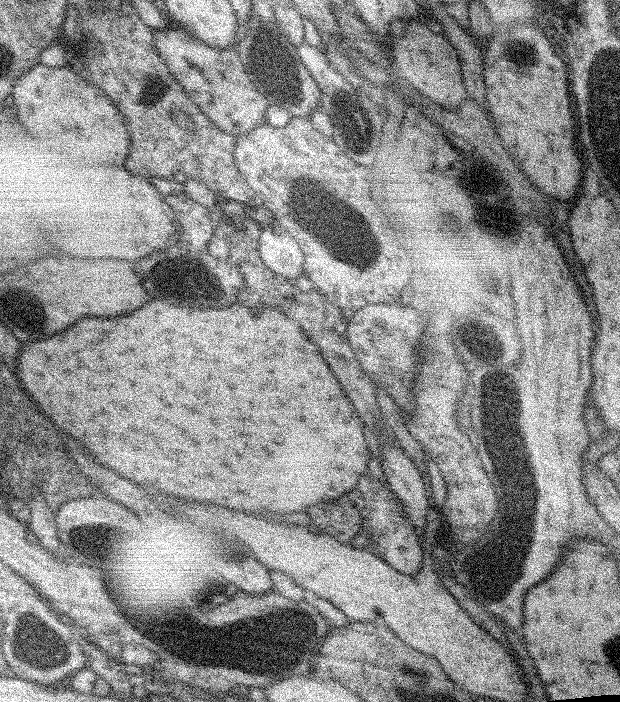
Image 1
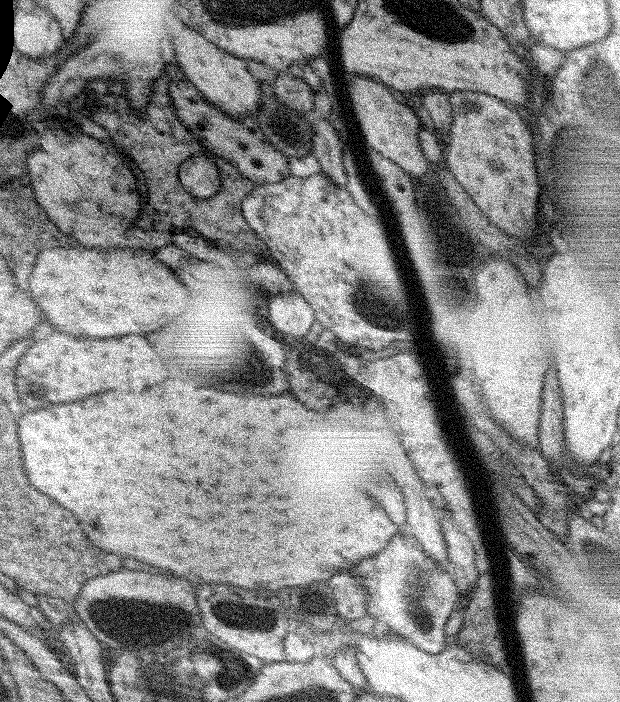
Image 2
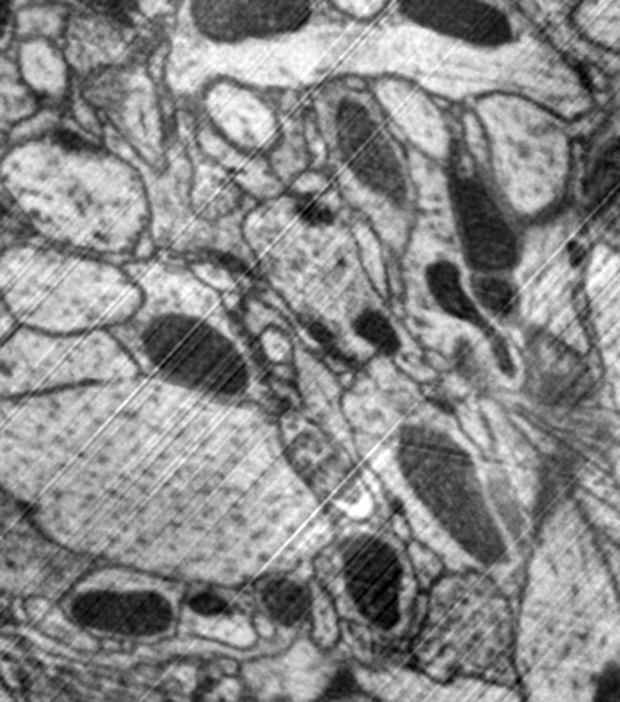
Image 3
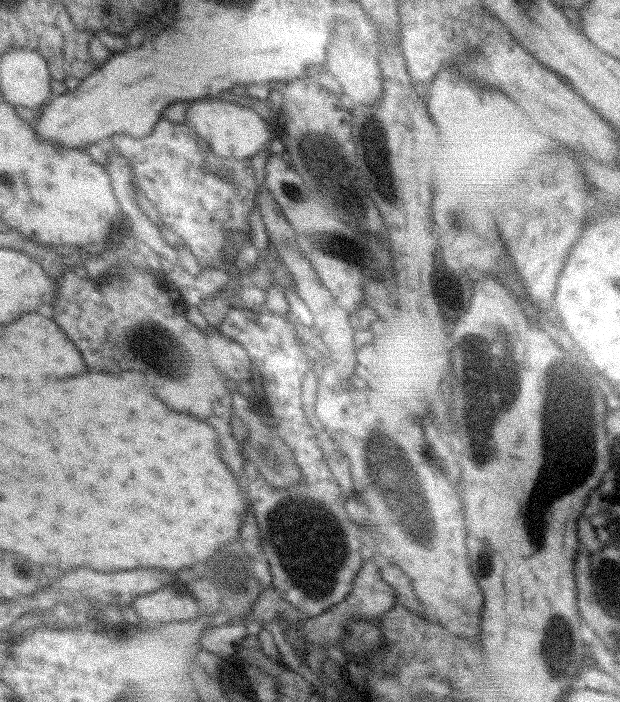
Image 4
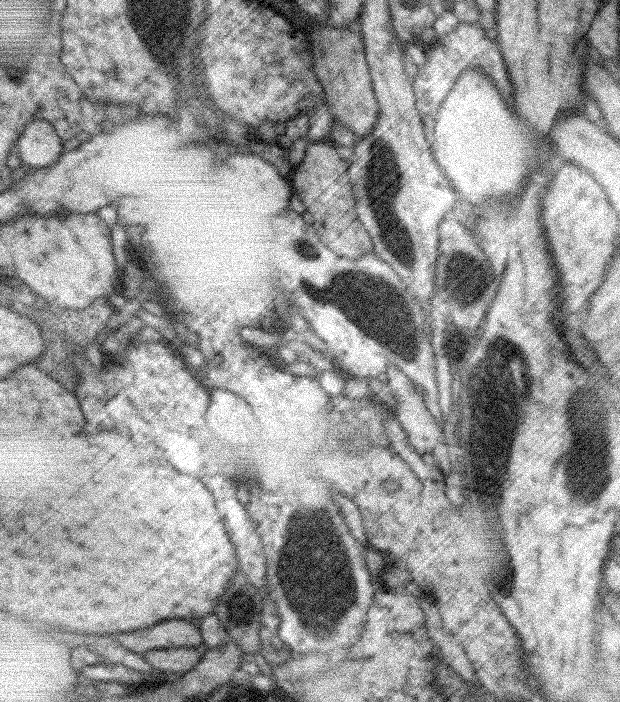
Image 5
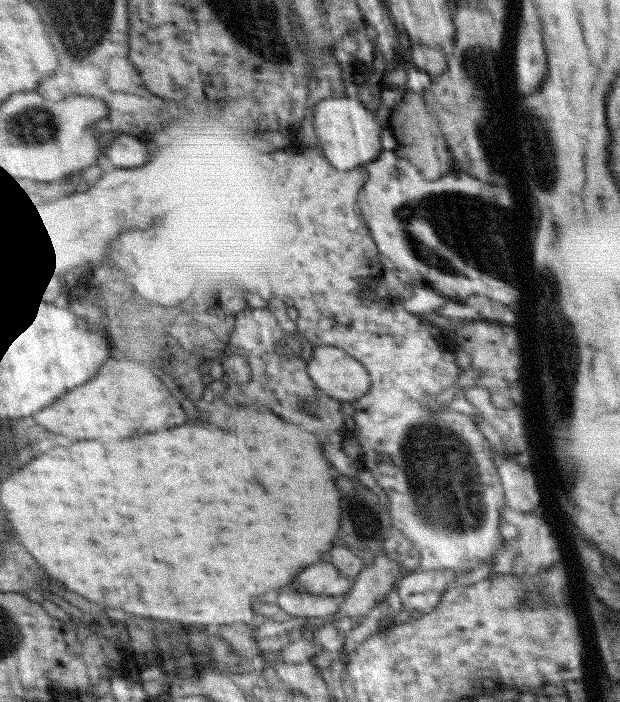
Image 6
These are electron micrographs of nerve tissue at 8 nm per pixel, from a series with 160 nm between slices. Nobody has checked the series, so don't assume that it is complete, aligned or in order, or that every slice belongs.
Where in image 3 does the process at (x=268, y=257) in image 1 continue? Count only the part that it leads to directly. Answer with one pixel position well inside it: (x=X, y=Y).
(x=278, y=347)

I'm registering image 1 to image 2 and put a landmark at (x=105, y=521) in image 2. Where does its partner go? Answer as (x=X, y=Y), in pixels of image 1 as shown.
(x=88, y=446)

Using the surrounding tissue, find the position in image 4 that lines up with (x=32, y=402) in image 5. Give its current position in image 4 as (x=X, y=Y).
(x=24, y=347)

